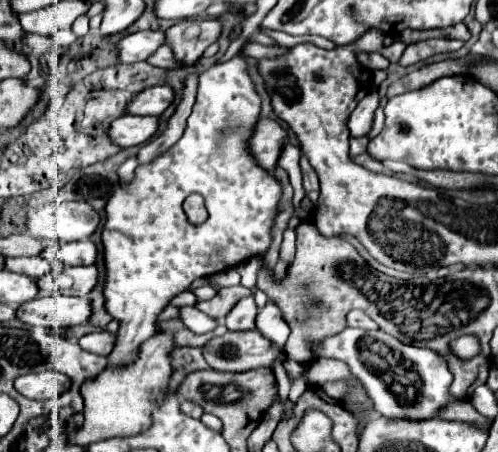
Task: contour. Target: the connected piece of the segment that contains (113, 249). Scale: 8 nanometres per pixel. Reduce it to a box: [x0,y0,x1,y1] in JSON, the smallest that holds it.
[103,52,283,364]

